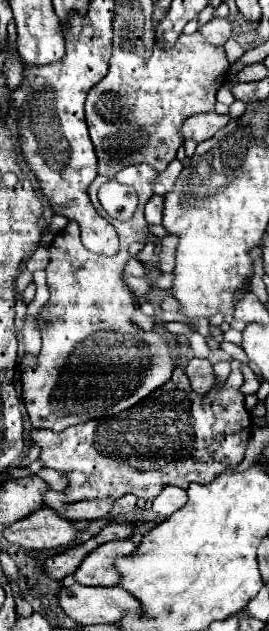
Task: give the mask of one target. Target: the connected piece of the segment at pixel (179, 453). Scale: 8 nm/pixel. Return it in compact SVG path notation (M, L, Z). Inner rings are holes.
M177 366L167 384L151 392L145 400L141 400L133 408L119 412L117 416L111 418L71 426L65 432L31 430L31 440L41 446L41 460L47 468L61 470L69 476L69 486L65 490L67 502L105 498L105 496L111 496L115 500L127 492L145 500L153 500L165 486L177 486L187 490L187 484L191 482L209 484L227 466L237 466L243 460L253 424L251 414L245 408L245 396L241 392L241 384L243 374L239 372L237 366L223 384L215 382L205 396L199 396L191 388L185 370Z

